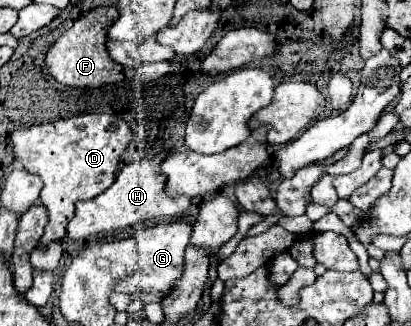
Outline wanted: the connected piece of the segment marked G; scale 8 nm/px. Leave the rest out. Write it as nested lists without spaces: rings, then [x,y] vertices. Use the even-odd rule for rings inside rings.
[[[171,221],[171,223],[157,223],[151,229],[143,229],[137,233],[137,241],[139,241],[139,249],[141,249],[141,257],[139,257],[139,269],[121,279],[115,285],[115,291],[123,291],[123,293],[135,293],[135,291],[145,291],[145,293],[163,293],[169,291],[175,281],[181,277],[183,271],[183,255],[185,255],[185,247],[189,245],[189,237],[191,237],[191,225],[185,221]]]

